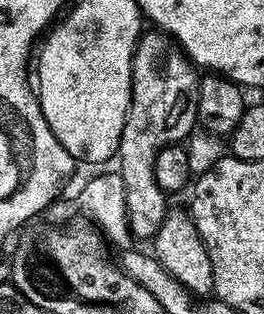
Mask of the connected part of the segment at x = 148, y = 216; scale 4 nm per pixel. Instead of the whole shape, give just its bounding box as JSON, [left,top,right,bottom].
[115,30,200,239]

